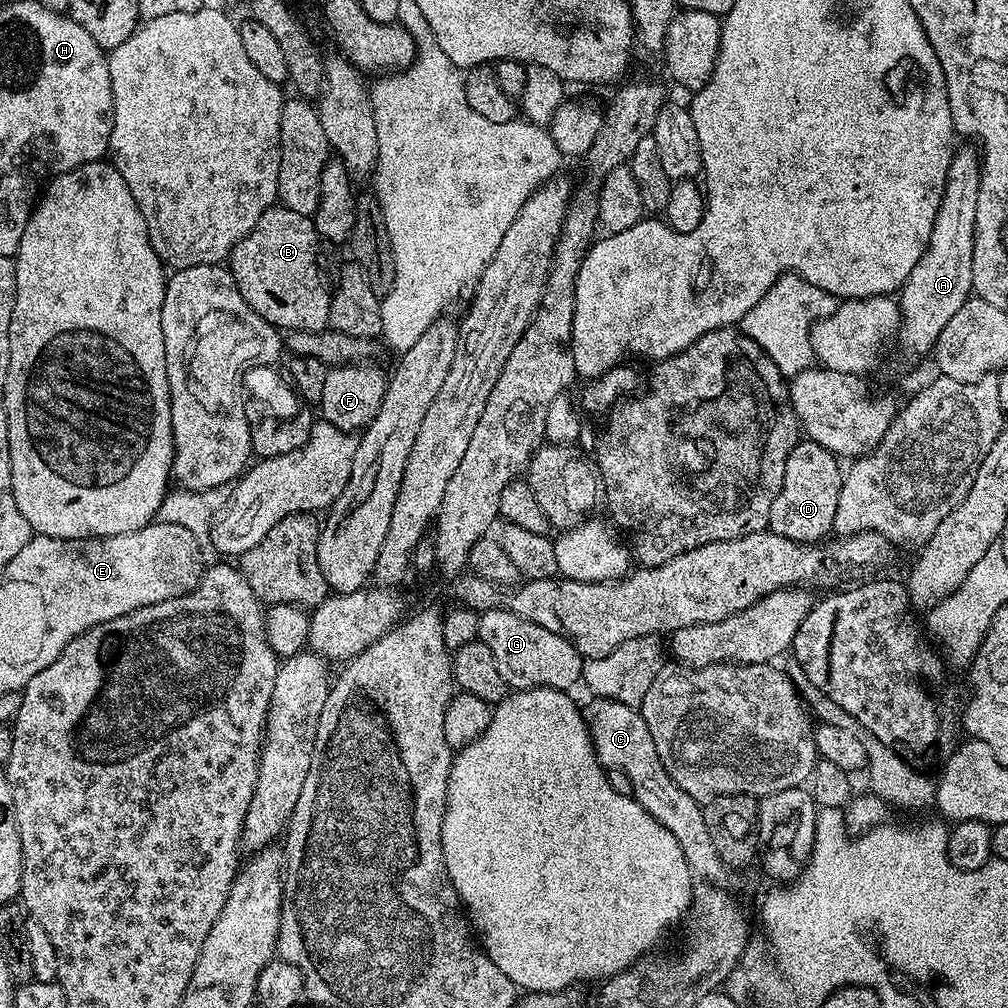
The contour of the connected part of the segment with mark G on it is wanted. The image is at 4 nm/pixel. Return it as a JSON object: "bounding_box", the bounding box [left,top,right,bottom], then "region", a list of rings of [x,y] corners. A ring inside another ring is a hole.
{"bounding_box":[478,606,585,690],"region":[[[503,606],[483,609],[479,615],[478,638],[486,642],[486,646],[490,646],[498,671],[501,672],[509,689],[572,690],[575,684],[581,683],[585,657],[578,654],[578,650],[566,637],[554,634]]]}

